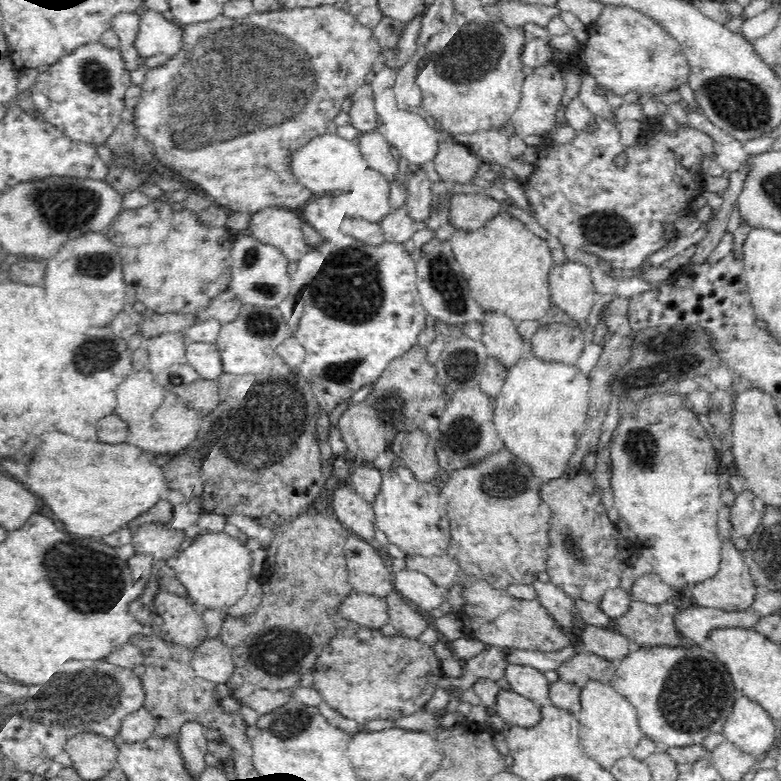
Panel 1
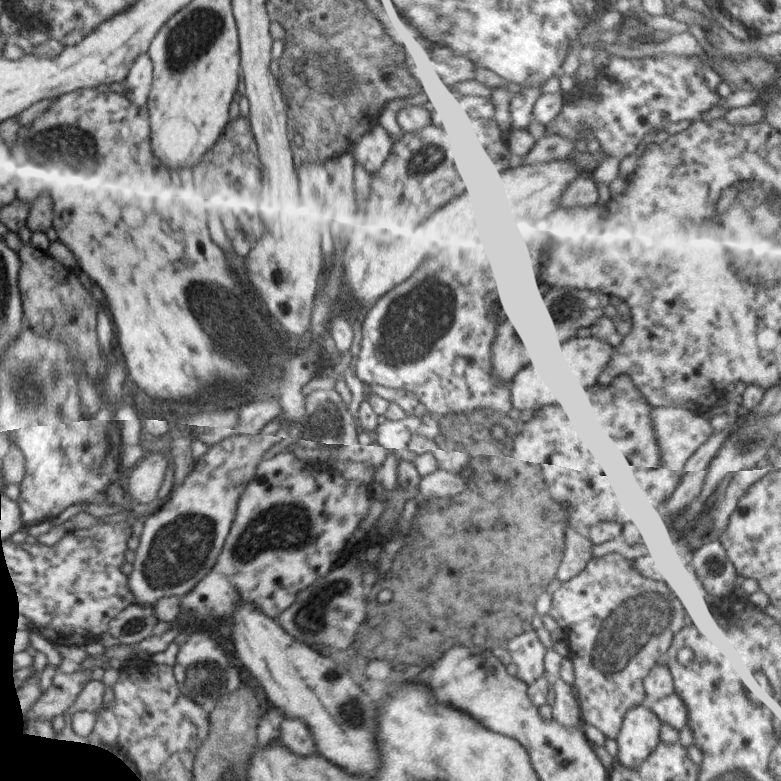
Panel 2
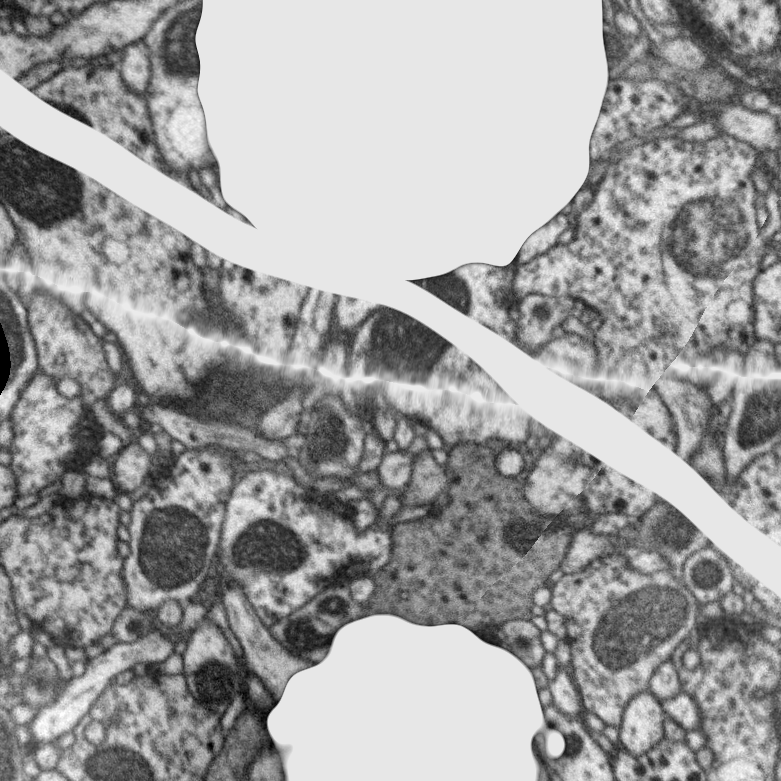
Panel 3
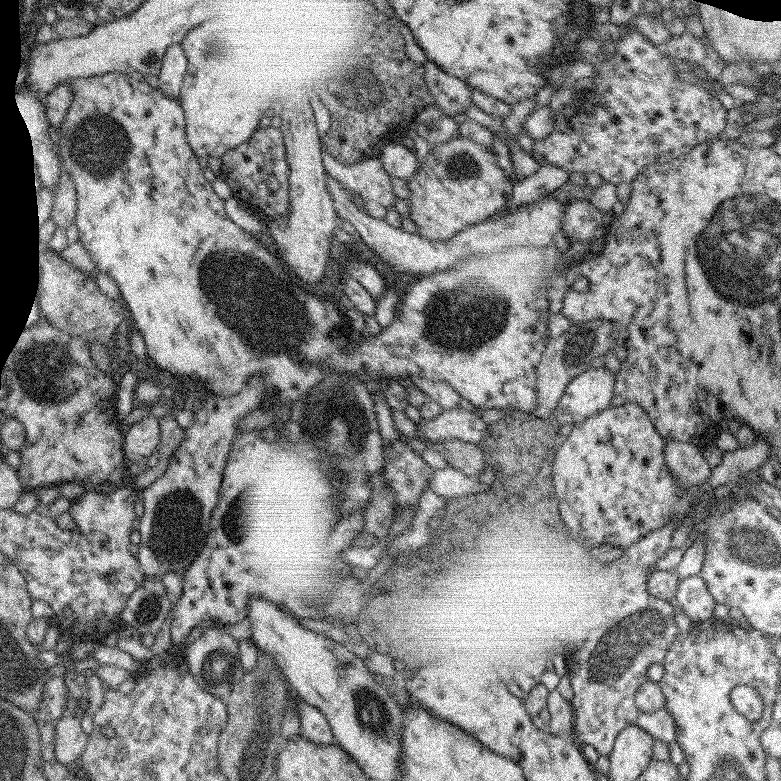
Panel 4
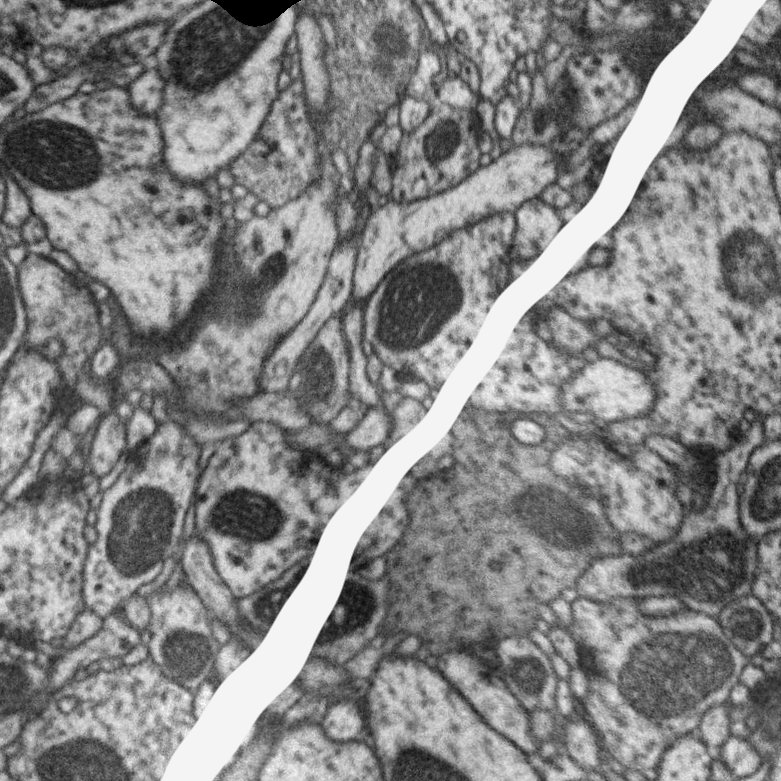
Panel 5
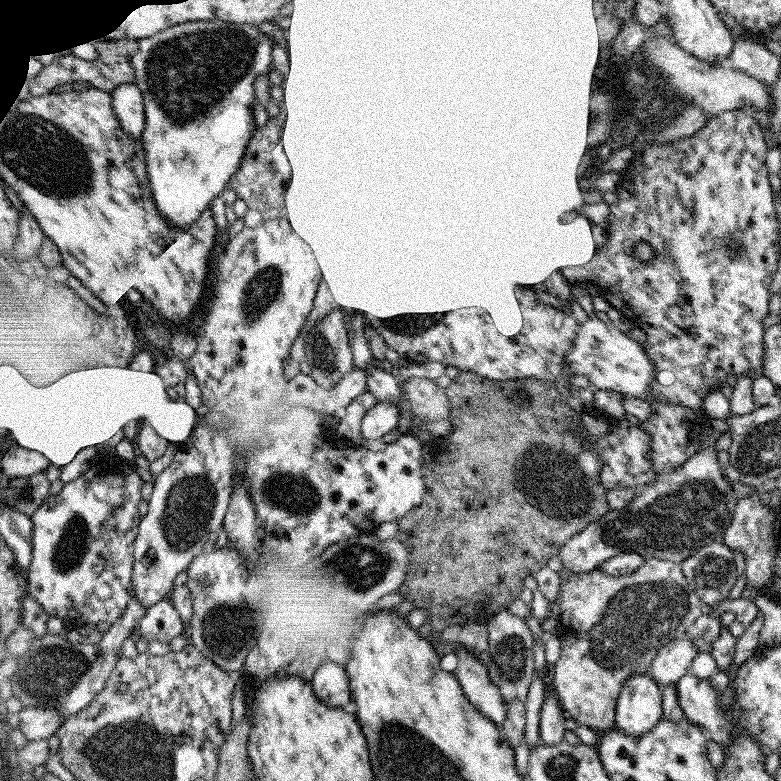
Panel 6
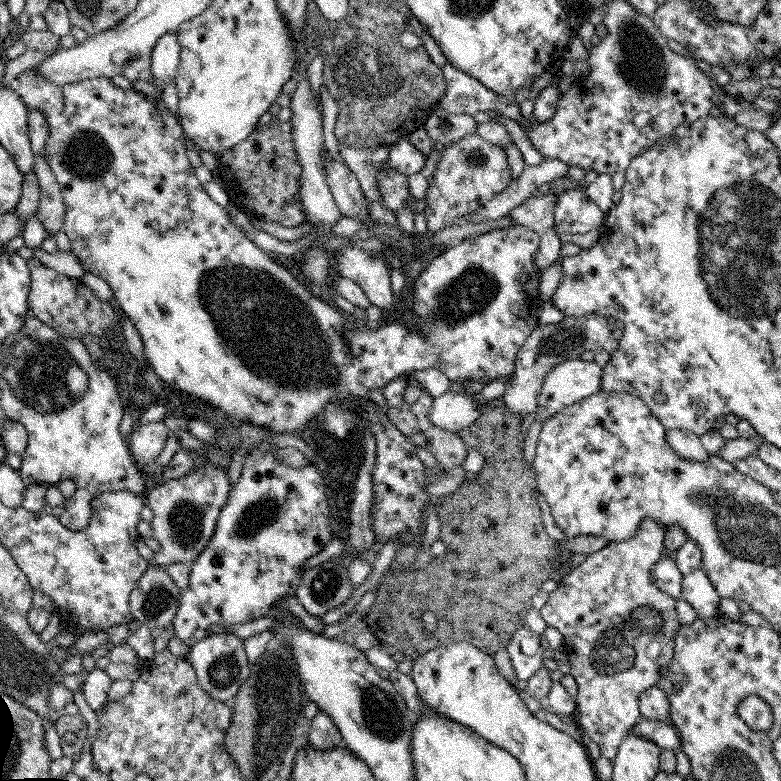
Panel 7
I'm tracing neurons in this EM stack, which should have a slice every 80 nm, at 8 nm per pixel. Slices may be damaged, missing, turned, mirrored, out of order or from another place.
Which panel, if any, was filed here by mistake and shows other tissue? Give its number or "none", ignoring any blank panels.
1

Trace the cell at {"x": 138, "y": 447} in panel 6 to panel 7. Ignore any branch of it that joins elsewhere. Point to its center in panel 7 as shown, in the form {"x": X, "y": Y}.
{"x": 147, "y": 443}

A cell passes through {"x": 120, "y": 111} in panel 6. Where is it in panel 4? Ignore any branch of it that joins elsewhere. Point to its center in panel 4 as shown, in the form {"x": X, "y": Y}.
{"x": 174, "y": 66}

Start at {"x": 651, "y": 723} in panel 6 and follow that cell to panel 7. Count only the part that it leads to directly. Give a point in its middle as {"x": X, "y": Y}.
{"x": 638, "y": 762}

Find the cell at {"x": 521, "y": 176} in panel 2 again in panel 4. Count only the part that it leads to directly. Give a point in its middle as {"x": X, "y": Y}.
{"x": 407, "y": 254}

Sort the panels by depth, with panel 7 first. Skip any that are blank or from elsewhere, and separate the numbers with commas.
7, 4, 2, 3, 5, 6

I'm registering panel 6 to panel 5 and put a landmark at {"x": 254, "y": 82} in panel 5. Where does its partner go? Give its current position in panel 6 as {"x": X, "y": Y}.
{"x": 234, "y": 118}

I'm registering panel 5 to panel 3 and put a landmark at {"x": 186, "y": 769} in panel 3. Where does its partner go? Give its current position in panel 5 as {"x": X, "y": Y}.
{"x": 157, "y": 754}

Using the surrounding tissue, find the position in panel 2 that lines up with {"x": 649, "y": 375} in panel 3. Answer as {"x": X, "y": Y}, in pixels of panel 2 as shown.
{"x": 680, "y": 373}

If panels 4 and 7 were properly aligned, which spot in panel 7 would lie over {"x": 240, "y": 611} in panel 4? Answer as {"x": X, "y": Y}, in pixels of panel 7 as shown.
{"x": 249, "y": 611}

